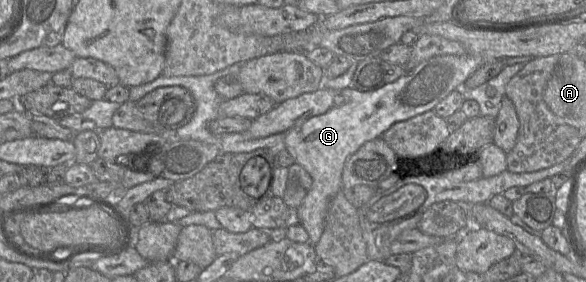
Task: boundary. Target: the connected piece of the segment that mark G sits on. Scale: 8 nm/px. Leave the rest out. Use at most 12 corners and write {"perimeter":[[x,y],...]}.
{"perimeter":[[433,56],[285,132],[312,178],[294,211],[313,246],[346,160],[433,110],[484,60]]}

